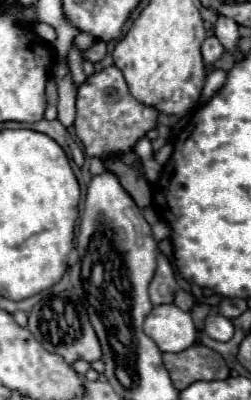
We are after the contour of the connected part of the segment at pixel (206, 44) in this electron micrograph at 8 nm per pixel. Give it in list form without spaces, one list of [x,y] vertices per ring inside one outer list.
[[[207,37],[205,41],[203,41],[203,45],[201,45],[201,53],[203,53],[203,61],[207,63],[207,65],[213,65],[221,55],[223,55],[223,45],[219,43],[219,39],[217,37]]]

